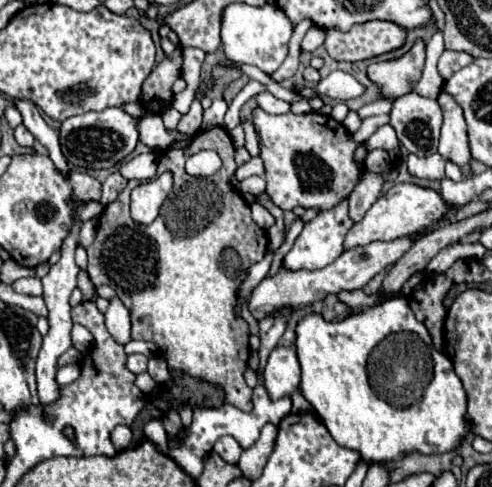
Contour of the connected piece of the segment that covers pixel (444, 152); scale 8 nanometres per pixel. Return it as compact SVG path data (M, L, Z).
M442 91L438 95L438 103L440 103L442 113L444 113L438 153L444 159L458 163L462 167L462 173L468 175L470 149L468 149L468 141L466 141L466 121L464 121L464 115L462 115L462 107L446 91Z

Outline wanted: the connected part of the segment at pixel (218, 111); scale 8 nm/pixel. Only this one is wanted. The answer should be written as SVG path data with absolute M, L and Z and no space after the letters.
M214 99L212 105L208 109L204 109L204 117L202 117L202 129L212 129L212 127L220 127L226 111L228 111L228 101L226 99Z

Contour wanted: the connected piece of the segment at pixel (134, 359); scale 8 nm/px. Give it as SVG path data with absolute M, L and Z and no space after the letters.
M130 355L128 357L128 369L132 373L144 373L148 369L148 357L146 355Z

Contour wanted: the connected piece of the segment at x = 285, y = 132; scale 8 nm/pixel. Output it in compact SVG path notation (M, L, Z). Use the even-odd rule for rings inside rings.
M262 109L254 111L254 127L256 133L260 137L260 157L264 161L264 177L266 177L266 195L272 199L272 203L276 203L276 207L290 211L294 207L304 207L304 209L316 209L316 211L328 211L328 207L336 207L336 203L340 203L340 199L348 199L348 195L354 191L356 183L360 183L360 179L364 177L364 163L356 163L354 159L354 151L356 147L364 145L368 147L368 151L374 149L386 149L392 151L398 147L398 139L394 133L392 125L382 125L370 139L358 143L352 139L352 135L346 131L344 125L340 125L338 121L334 121L330 115L322 115L322 113L306 113L306 115L294 115L294 113L286 113L286 115L270 115Z

